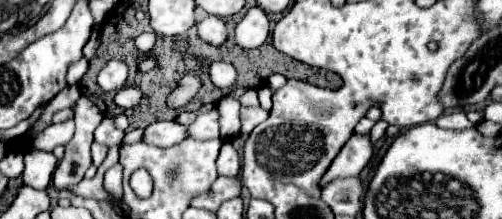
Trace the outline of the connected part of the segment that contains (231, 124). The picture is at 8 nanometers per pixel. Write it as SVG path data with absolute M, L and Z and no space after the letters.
M226 95L222 101L218 101L220 111L220 133L222 139L232 139L240 133L240 103L232 95Z

